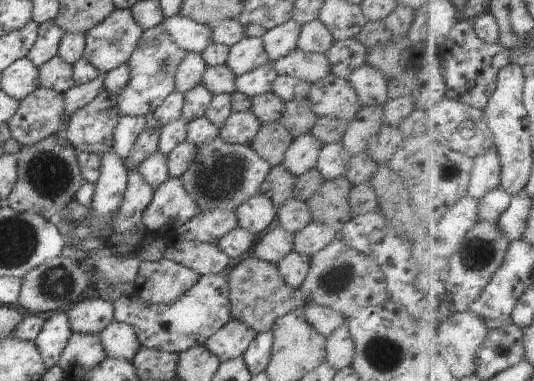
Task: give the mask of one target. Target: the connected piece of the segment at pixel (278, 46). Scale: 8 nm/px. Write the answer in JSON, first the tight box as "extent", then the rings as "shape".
{"extent":[261,20,301,62],"shape":[[[294,20],[279,24],[261,36],[269,62],[287,57],[297,48],[301,25]]]}

